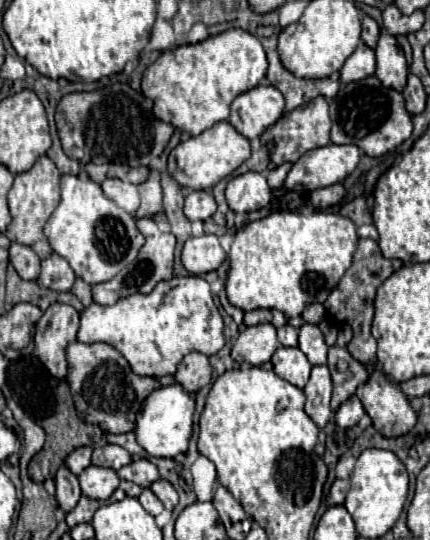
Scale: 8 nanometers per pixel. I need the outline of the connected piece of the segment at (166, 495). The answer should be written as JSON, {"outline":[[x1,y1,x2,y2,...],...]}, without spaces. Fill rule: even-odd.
{"outline":[[158,480,150,486,150,490,164,502,166,510,174,510,174,506,178,504,178,492,174,490,174,486,168,480]]}

